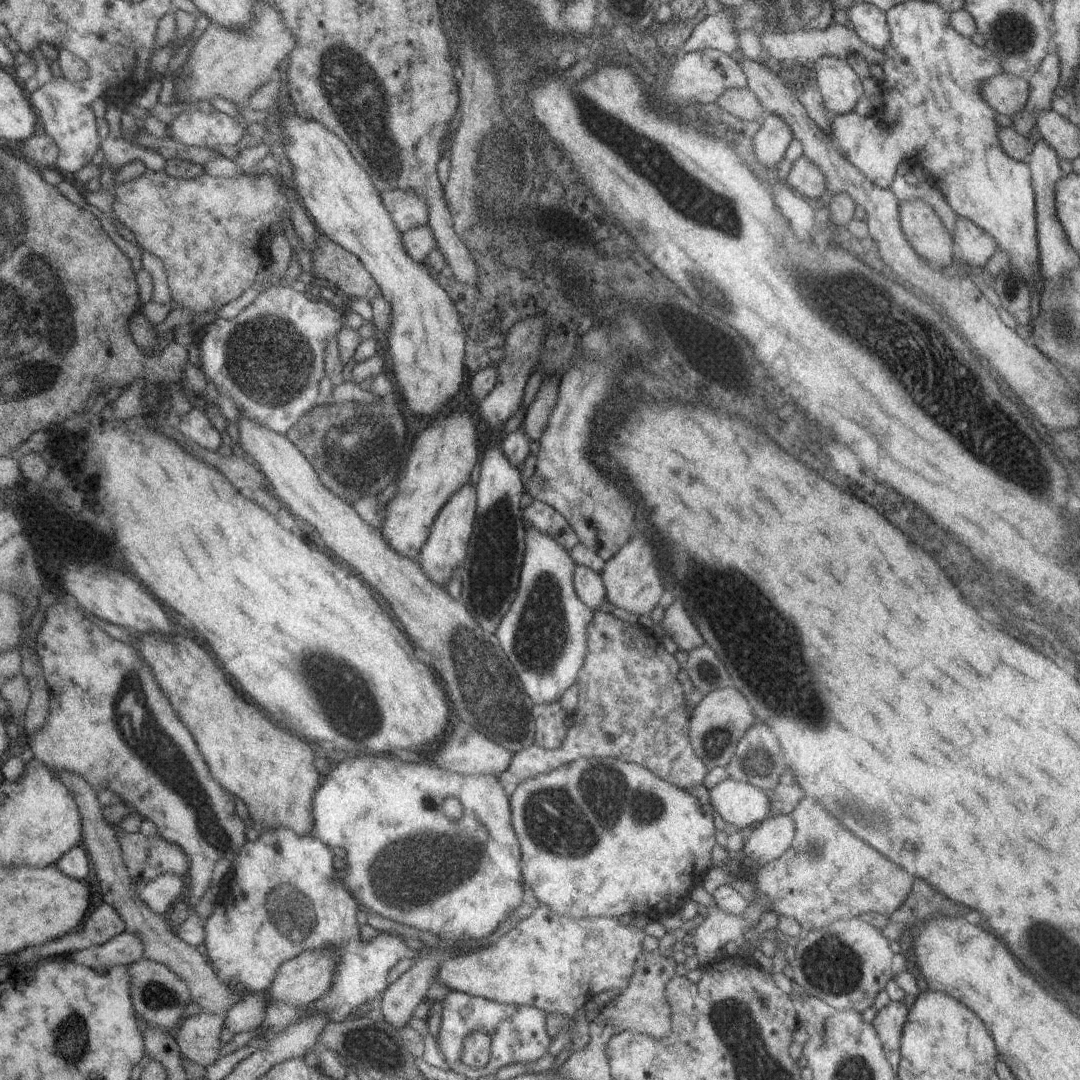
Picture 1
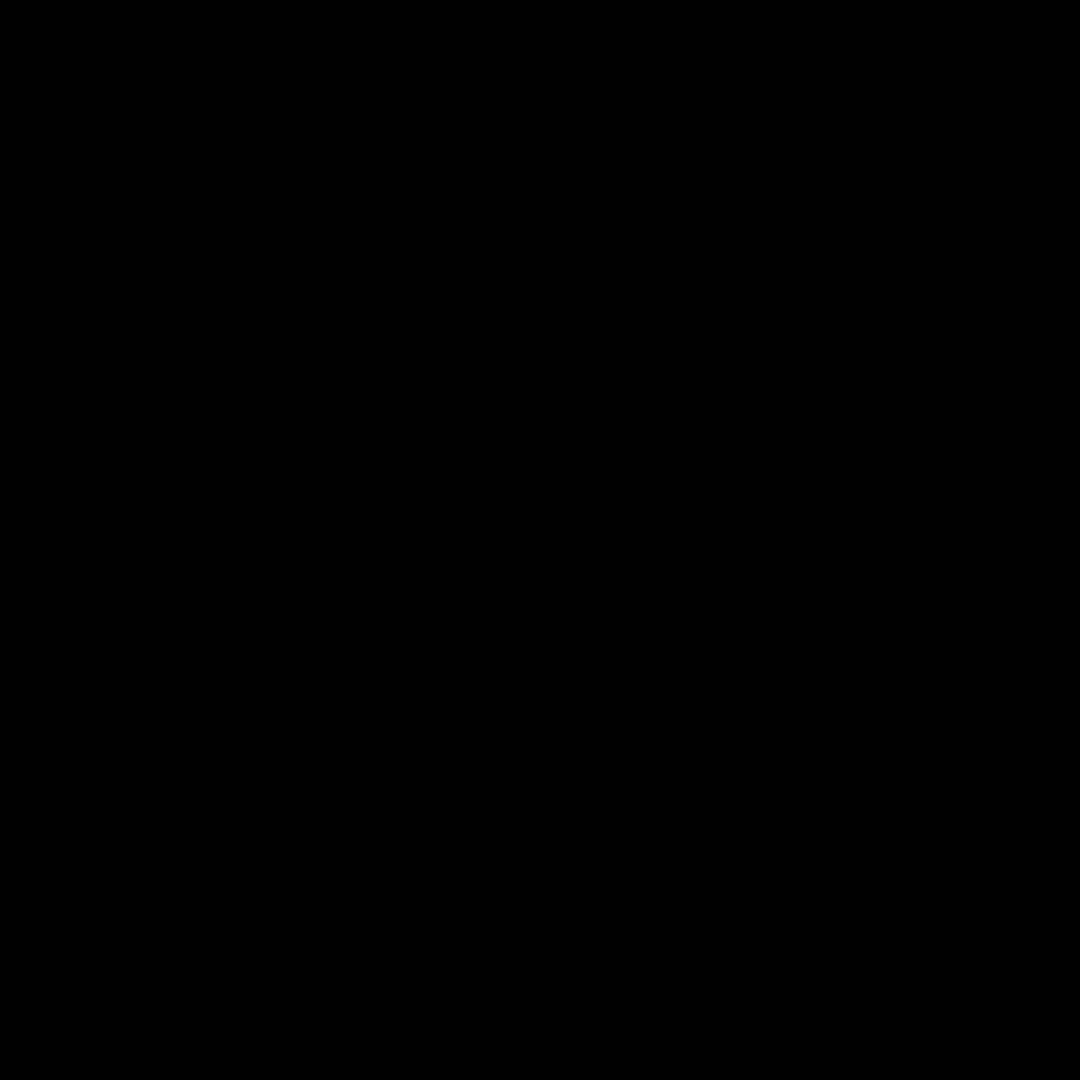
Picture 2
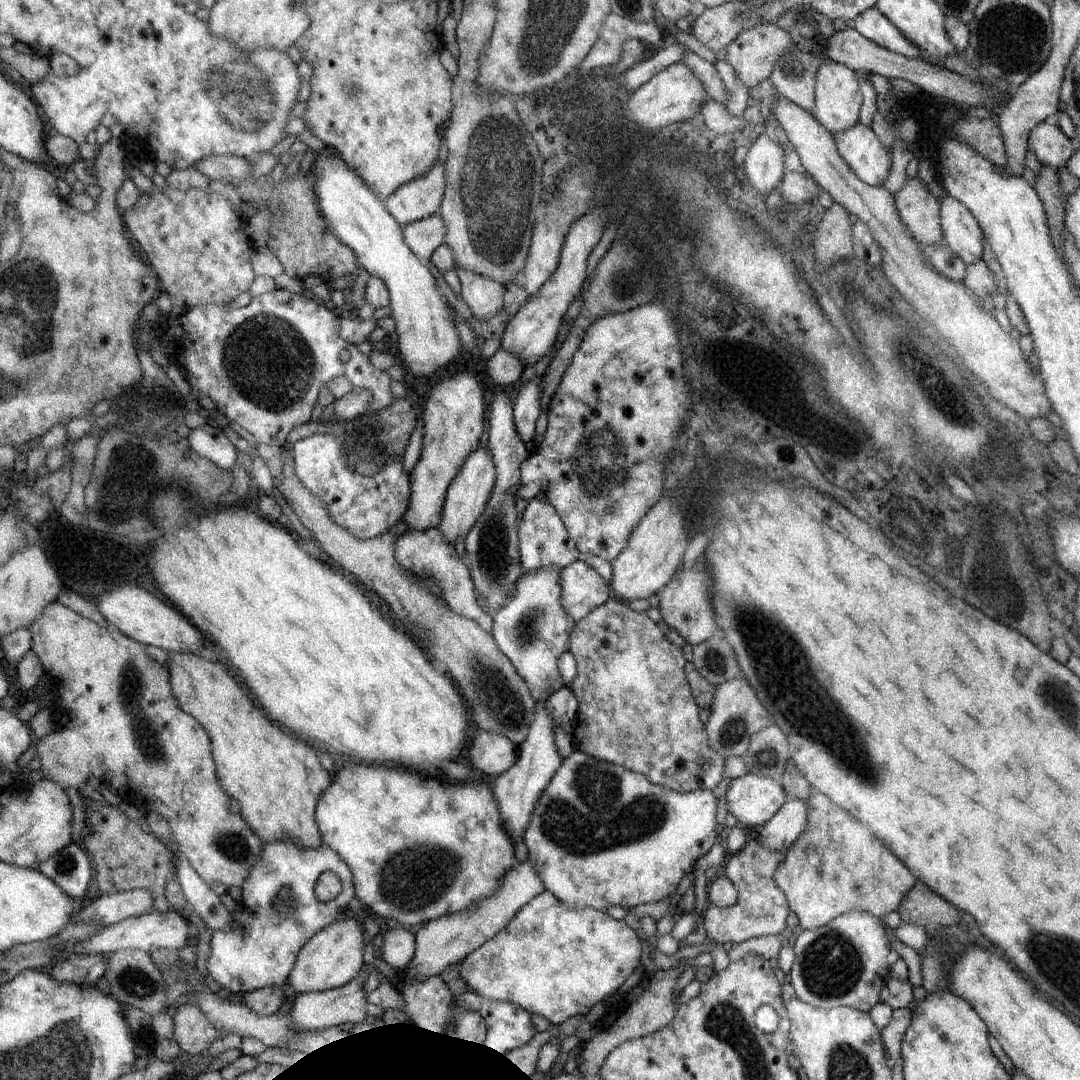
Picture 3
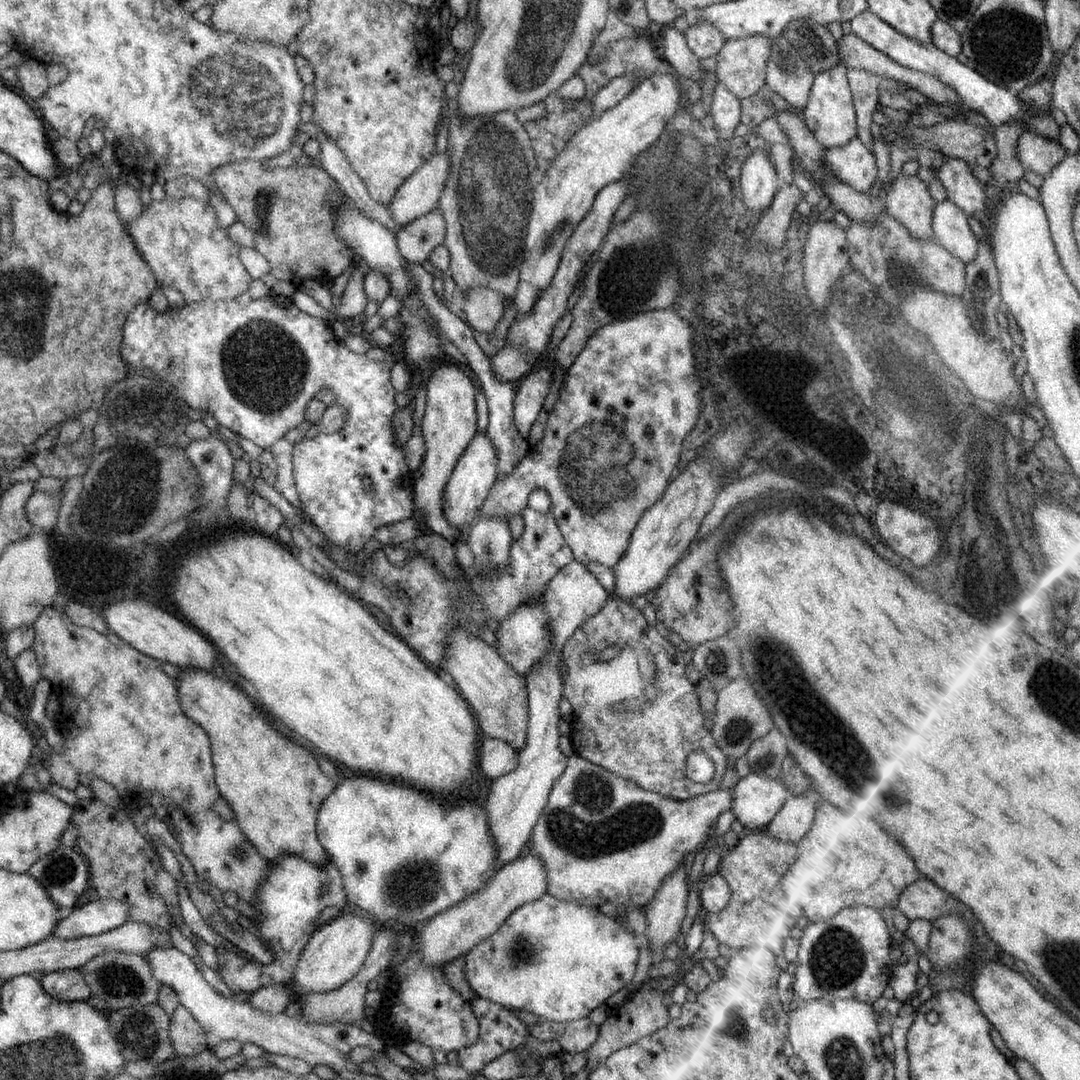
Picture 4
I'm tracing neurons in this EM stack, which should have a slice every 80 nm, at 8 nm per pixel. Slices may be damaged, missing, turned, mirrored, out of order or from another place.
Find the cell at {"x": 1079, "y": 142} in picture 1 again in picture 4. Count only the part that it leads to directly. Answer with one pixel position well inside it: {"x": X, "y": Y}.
{"x": 1040, "y": 154}

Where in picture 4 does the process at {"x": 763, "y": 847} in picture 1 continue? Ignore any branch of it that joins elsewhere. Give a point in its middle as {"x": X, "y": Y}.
{"x": 793, "y": 821}

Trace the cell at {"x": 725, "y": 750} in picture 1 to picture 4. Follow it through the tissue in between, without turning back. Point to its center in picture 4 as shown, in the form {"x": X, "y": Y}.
{"x": 741, "y": 717}

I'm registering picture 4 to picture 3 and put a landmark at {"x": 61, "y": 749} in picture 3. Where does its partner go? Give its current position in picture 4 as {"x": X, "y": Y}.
{"x": 58, "y": 753}

